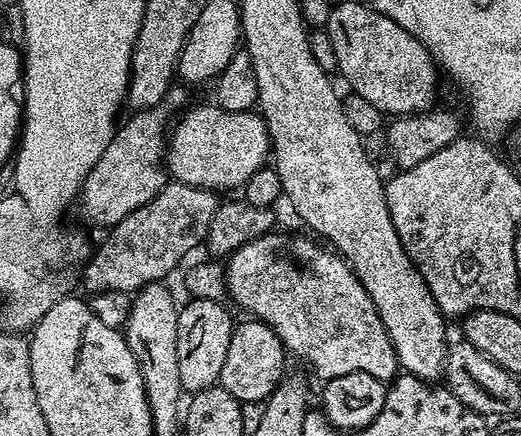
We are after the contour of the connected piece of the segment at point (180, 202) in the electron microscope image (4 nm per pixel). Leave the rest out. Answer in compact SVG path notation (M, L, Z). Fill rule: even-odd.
M168 183L144 207L136 207L132 215L120 219L109 230L102 246L90 257L82 281L91 294L124 291L135 294L146 285L165 282L166 276L206 239L208 223L216 215L220 197L213 189L197 189L191 185Z

